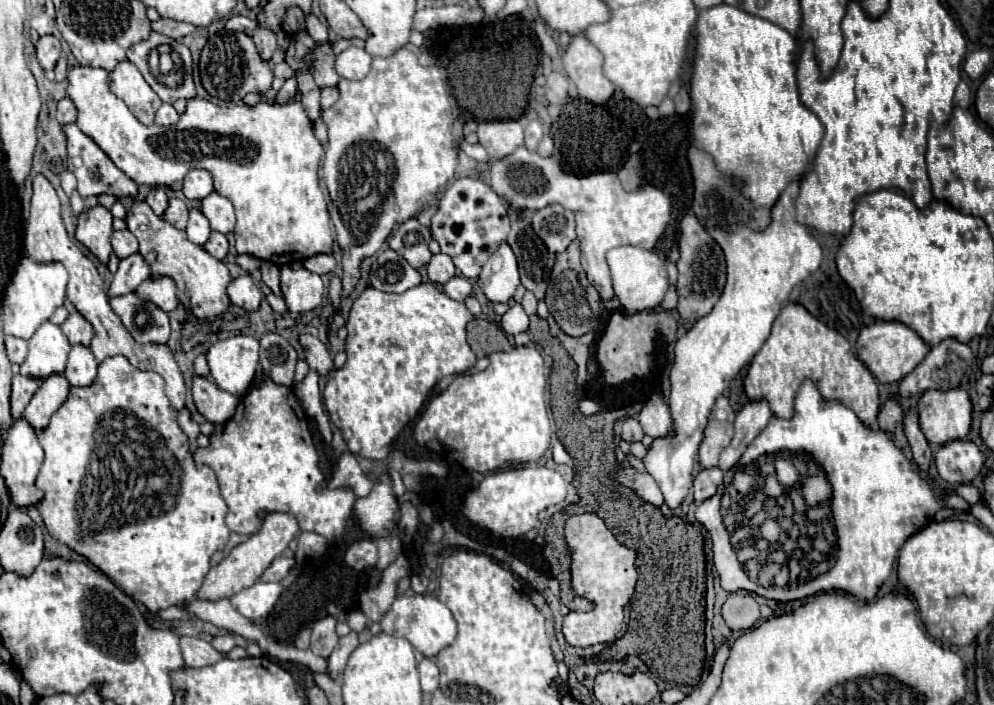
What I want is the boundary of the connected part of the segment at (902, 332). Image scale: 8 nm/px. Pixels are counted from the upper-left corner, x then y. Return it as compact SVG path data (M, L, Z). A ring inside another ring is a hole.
M875 321L873 325L861 329L857 337L857 357L881 383L897 383L909 371L913 371L929 353L929 345L907 325L899 321Z

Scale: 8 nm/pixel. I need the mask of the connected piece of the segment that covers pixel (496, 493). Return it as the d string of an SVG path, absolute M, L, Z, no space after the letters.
M525 467L501 473L489 473L481 485L465 499L463 513L477 525L487 527L497 537L519 537L537 525L543 509L563 503L567 497L565 479L547 467Z

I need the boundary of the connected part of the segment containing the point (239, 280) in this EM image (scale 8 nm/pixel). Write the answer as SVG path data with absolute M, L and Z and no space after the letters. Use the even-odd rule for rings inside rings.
M249 275L233 277L227 285L227 295L233 305L243 307L245 311L255 311L261 303L261 293Z

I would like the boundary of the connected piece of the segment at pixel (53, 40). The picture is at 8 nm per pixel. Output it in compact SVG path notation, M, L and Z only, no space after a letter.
M45 35L35 43L37 49L37 59L43 69L53 69L59 55L61 55L61 43L55 35Z

